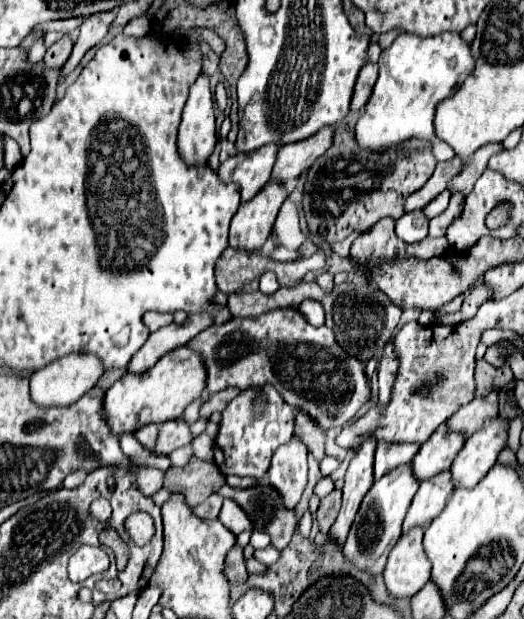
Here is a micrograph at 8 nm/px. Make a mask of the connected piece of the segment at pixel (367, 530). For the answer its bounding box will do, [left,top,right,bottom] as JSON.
[344,464,420,576]

